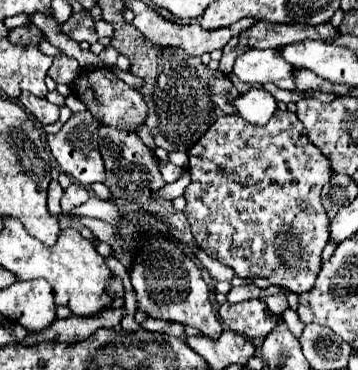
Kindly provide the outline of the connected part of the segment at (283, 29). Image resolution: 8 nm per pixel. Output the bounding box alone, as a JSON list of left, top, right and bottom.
[219,20,339,74]

